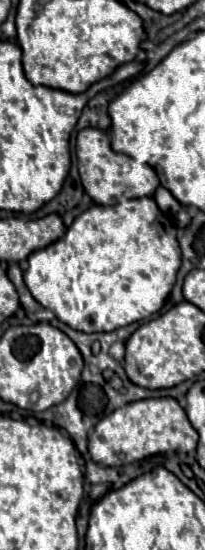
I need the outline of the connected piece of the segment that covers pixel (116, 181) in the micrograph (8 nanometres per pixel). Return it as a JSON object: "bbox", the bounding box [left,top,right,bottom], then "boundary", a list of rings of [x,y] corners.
{"bbox":[77,128,159,206],"boundary":[[[99,128],[79,130],[79,134],[77,134],[77,166],[79,166],[79,176],[81,176],[85,192],[97,204],[103,204],[103,206],[117,204],[121,196],[127,196],[127,198],[153,196],[155,188],[159,186],[159,178],[151,166],[137,162],[127,154],[113,152],[109,134]]]}

